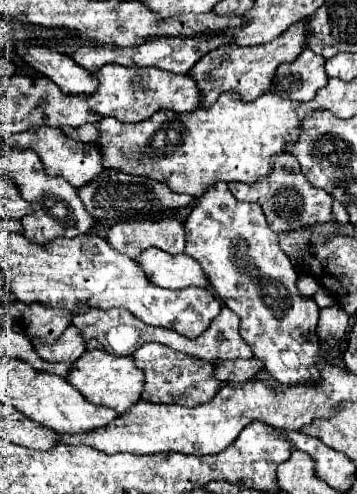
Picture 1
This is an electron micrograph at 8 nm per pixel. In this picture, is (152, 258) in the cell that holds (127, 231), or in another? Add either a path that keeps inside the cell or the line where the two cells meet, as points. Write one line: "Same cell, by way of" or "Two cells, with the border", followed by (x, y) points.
Two cells, with the border (135, 259), (138, 259), (138, 256), (143, 251), (148, 250), (148, 248), (159, 248), (172, 256), (184, 253)

